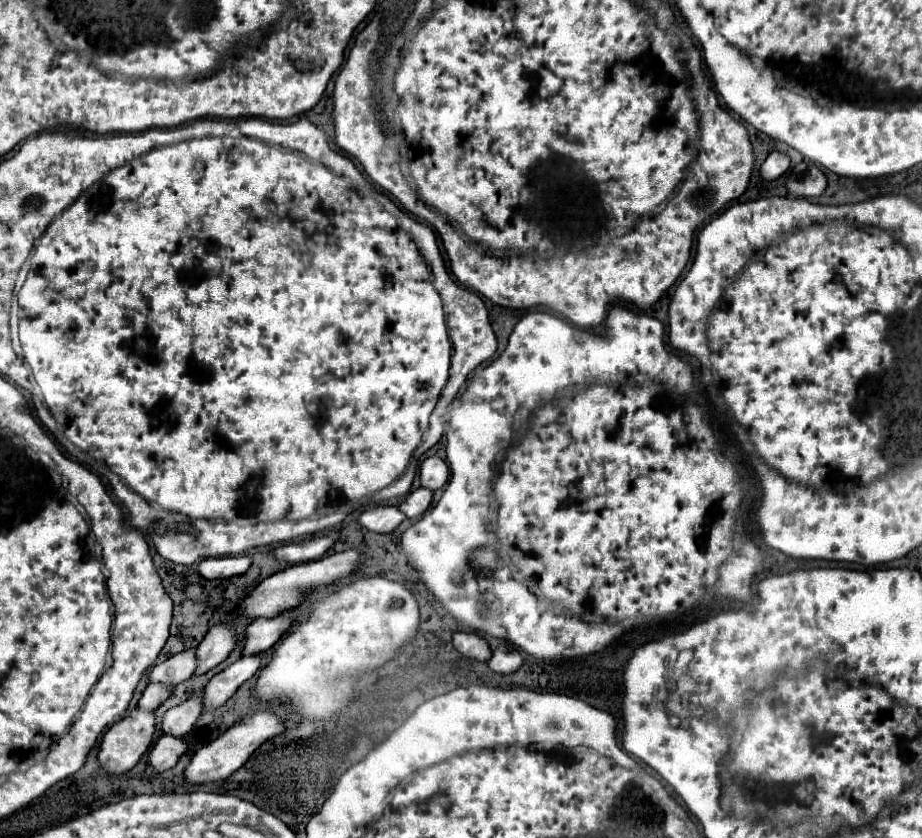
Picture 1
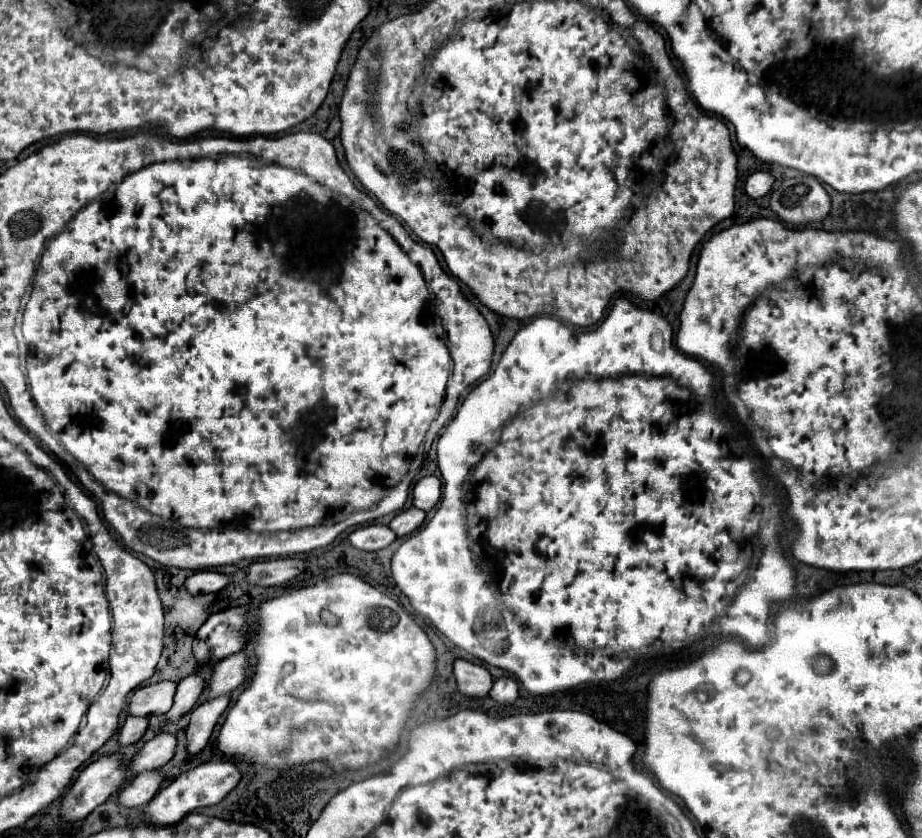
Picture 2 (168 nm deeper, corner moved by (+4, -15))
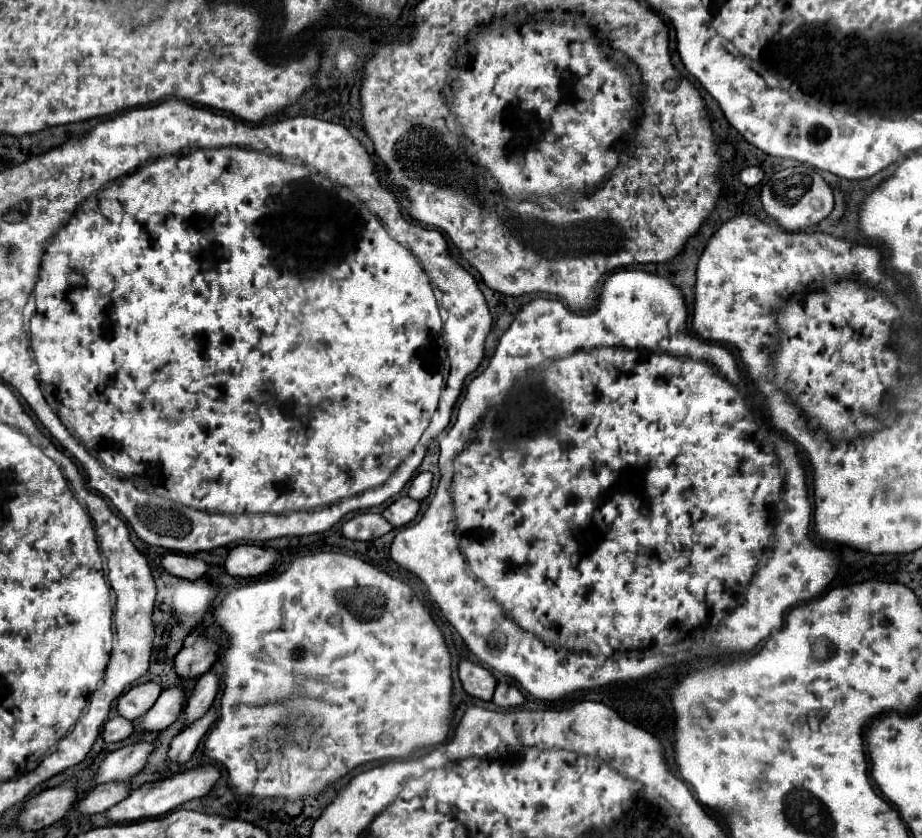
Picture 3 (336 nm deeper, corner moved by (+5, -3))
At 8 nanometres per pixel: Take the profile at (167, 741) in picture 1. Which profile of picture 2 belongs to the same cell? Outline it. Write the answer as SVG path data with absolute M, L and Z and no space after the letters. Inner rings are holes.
M158 770L152 772L142 772L138 774L120 794L118 794L118 804L124 808L140 808L142 804L148 804L154 794L158 792L162 782L162 776Z

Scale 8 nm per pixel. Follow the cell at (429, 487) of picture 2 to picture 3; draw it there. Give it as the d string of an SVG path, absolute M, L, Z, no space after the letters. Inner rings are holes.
M421 472L413 478L411 486L409 486L409 496L413 500L425 500L431 492L431 482L433 482L433 474L431 472Z

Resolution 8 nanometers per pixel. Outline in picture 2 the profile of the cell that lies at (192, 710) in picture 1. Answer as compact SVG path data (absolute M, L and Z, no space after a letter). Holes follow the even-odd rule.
M158 734L150 742L146 742L144 748L132 758L130 762L132 774L140 774L164 766L174 756L174 748L176 748L174 734Z

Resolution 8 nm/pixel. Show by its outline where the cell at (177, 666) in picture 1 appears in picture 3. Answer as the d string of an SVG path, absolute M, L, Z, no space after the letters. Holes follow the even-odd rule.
M145 682L145 684L137 684L131 690L127 690L127 694L123 694L117 702L117 710L121 716L125 716L127 720L135 720L139 716L143 716L155 702L157 696L163 692L163 688L157 682Z

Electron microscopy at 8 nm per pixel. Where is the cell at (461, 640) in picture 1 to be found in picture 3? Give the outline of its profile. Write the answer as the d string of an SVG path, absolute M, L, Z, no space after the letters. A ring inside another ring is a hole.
M471 660L459 662L459 680L465 692L479 700L491 700L493 688L497 686L497 680L493 678L493 674L485 666Z

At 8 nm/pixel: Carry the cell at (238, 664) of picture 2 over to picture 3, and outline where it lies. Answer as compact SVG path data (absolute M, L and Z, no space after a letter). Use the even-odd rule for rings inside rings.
M209 670L199 678L195 690L191 692L191 696L189 696L187 704L185 704L187 724L201 718L211 708L217 692L219 692L219 676L213 670Z

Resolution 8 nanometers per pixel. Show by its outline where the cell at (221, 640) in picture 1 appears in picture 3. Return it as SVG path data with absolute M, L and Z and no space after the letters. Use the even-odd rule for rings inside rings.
M177 684L177 686L171 686L167 690L163 690L159 700L155 702L155 706L145 714L141 726L149 732L165 730L167 726L171 726L177 720L179 712L183 710L183 704L185 704L183 686Z

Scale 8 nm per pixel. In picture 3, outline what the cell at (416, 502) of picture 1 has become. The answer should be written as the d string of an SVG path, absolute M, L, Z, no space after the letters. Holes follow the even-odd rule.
M405 496L405 498L399 498L393 504L389 504L385 508L383 516L393 524L393 528L401 528L401 526L409 524L411 520L415 520L417 512L419 512L419 502Z

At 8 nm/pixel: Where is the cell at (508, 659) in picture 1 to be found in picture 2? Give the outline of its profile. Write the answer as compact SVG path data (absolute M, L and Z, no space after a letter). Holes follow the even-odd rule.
M502 676L494 682L492 690L490 690L490 698L496 700L498 704L512 704L518 698L518 684L514 678Z

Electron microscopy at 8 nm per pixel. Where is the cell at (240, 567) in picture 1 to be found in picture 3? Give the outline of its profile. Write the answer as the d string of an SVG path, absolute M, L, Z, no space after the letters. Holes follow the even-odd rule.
M167 554L167 556L163 556L163 560L161 560L161 566L169 572L169 574L173 574L173 576L179 576L179 578L185 578L185 580L199 580L207 570L209 570L209 566L203 562L203 560L199 560L199 558L193 558L193 556L185 556L185 554Z

